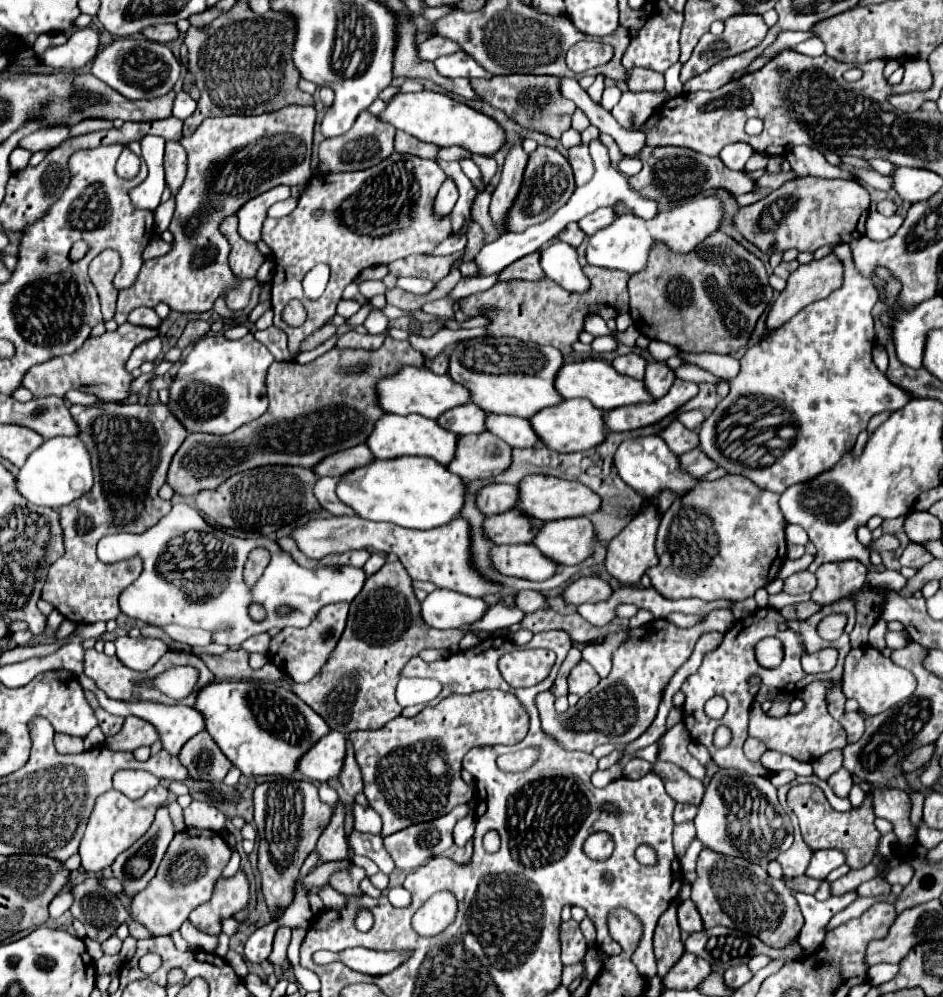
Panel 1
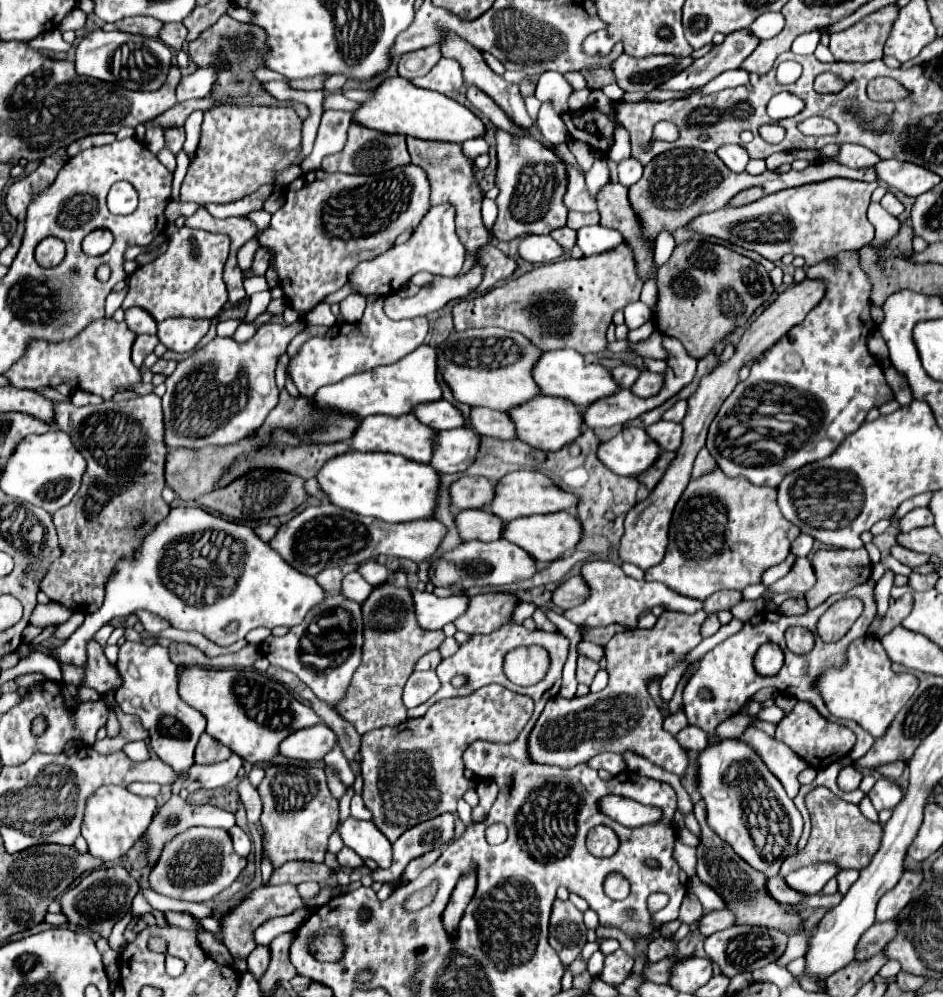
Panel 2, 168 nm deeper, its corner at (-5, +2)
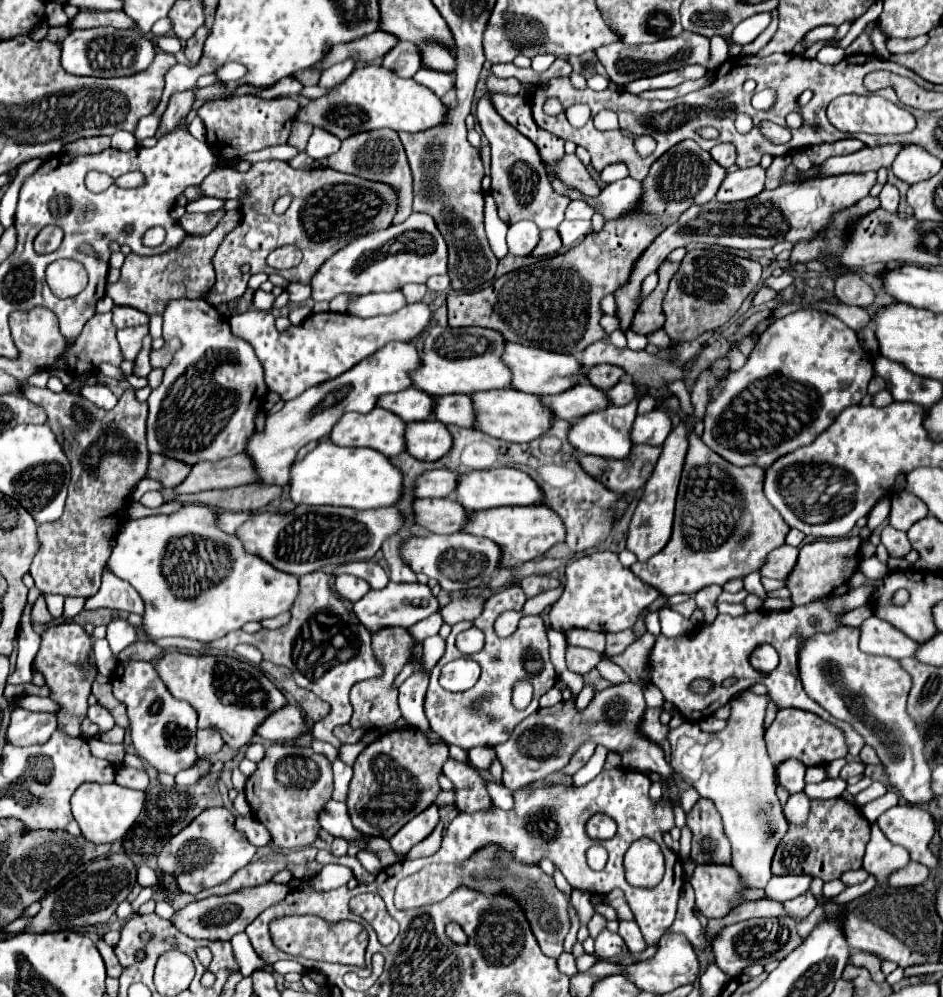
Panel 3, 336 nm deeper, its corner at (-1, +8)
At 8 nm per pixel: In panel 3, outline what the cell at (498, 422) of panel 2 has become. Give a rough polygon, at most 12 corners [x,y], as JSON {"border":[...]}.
{"border":[[432,395],[432,417],[472,427],[468,395]]}

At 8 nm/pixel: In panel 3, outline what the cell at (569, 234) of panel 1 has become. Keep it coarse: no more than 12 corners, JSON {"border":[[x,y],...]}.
{"border":[[542,231],[532,257],[562,249],[558,231]]}

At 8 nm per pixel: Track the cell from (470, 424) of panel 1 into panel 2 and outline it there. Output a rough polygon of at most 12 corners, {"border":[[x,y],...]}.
{"border":[[446,399],[414,413],[436,431],[458,429],[466,417]]}

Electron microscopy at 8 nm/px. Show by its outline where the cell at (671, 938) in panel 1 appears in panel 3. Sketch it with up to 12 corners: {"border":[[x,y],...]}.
{"border":[[620,921],[618,935],[630,953],[646,949],[636,921]]}

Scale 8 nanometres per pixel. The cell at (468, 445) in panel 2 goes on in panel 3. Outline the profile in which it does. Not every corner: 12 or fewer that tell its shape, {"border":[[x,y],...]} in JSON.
{"border":[[436,419],[406,423],[406,453],[436,461],[452,435]]}

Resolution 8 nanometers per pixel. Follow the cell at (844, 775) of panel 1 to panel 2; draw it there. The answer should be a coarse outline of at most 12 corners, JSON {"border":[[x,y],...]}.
{"border":[[848,765],[838,775],[842,791],[858,789],[860,771]]}

